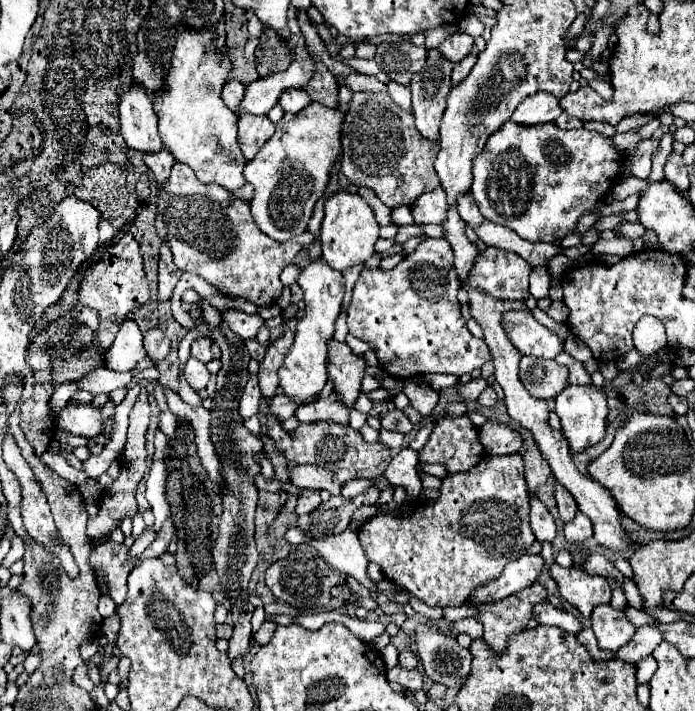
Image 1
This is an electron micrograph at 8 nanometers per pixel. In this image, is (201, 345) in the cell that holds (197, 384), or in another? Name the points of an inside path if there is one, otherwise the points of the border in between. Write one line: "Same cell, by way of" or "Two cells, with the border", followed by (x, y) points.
Two cells, with the border (191, 357), (207, 365)

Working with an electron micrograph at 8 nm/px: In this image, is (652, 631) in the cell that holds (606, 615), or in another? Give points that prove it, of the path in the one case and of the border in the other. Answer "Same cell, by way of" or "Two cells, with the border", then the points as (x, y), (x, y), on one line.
Two cells, with the border (615, 653), (619, 649), (622, 649), (622, 646), (625, 646), (628, 642), (630, 642), (630, 640), (632, 640), (637, 629)

